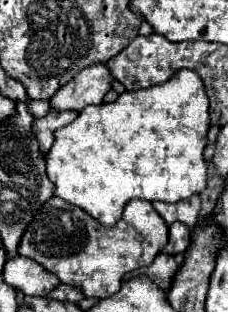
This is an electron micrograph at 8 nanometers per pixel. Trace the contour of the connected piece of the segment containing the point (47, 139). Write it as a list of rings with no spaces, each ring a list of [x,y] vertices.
[[[51,110],[45,118],[33,122],[33,136],[37,138],[39,150],[41,150],[43,156],[51,150],[51,144],[55,140],[55,136],[53,136],[55,130],[73,122],[75,116],[77,116],[77,112],[71,112],[71,110],[65,110],[65,112],[53,112]]]

